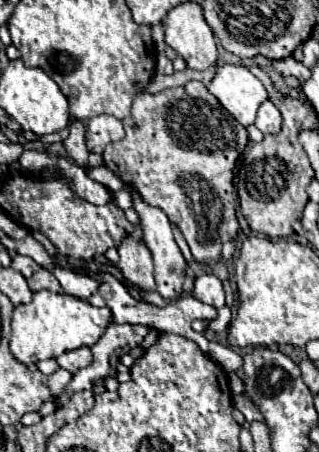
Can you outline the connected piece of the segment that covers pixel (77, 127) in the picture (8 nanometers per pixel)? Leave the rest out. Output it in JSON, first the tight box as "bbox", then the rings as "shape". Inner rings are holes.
{"bbox":[62,120,90,168],"shape":[[[72,120],[72,122],[70,122],[70,134],[68,134],[68,138],[62,140],[62,144],[64,144],[68,156],[70,156],[78,166],[88,168],[88,154],[90,154],[90,152],[88,152],[86,142],[84,142],[84,132],[86,132],[84,122]]]}

